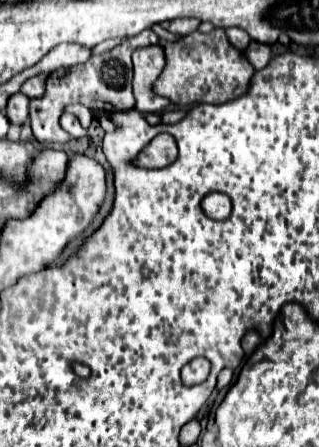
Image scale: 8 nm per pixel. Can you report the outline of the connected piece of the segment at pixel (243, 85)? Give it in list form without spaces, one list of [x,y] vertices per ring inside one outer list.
[[[217,27],[211,33],[193,31],[191,35],[171,43],[163,43],[165,49],[165,67],[159,79],[155,81],[155,93],[167,97],[173,105],[195,105],[195,103],[213,103],[221,105],[233,101],[249,91],[249,81],[255,73],[243,51],[235,49],[225,29]]]

